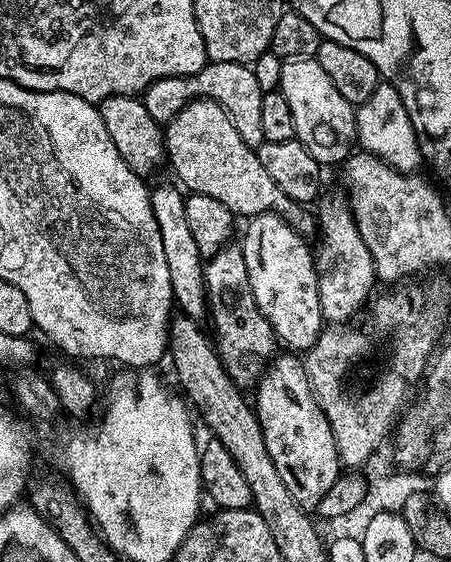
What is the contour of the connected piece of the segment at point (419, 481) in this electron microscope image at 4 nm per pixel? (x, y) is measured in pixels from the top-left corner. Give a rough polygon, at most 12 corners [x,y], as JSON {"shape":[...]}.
{"shape":[[392,440],[368,458],[363,501],[328,520],[337,541],[359,543],[372,518],[402,512],[432,478],[419,471],[389,471]]}

